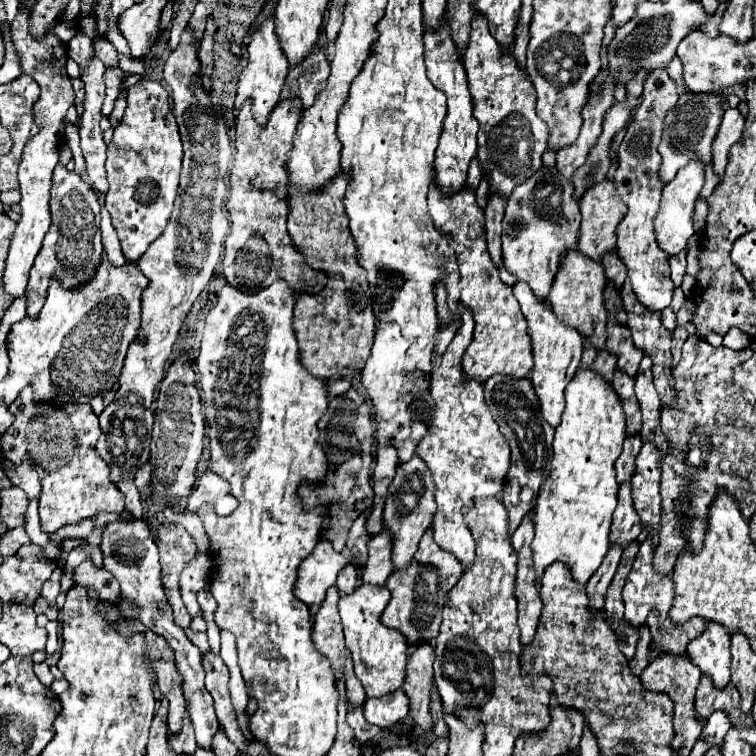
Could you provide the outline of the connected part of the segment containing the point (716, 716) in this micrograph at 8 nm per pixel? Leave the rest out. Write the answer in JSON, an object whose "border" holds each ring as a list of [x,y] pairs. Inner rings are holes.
{"border":[[[717,709],[717,711],[713,711],[711,717],[707,719],[705,729],[703,729],[703,737],[705,737],[711,745],[721,745],[725,733],[727,733],[729,729],[731,729],[729,715],[727,715],[725,711]]]}

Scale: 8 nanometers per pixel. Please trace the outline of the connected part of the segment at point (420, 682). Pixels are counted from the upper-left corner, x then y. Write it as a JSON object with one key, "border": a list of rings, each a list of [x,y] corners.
{"border":[[[419,643],[409,657],[407,677],[403,683],[403,691],[411,699],[409,715],[425,731],[429,731],[433,727],[431,711],[429,711],[429,693],[433,687],[433,661],[435,661],[433,645]]]}

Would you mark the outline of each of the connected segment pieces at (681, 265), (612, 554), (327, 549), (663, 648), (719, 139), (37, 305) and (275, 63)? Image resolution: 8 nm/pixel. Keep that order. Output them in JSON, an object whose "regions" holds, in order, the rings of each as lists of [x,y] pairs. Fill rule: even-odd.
{"regions":[[[[683,251],[683,253],[677,253],[677,255],[671,255],[669,257],[669,265],[671,265],[671,279],[675,281],[675,285],[679,287],[681,285],[681,279],[683,279],[683,275],[685,275],[685,255],[687,255],[687,251]]],[[[617,543],[615,545],[609,545],[609,551],[603,557],[599,569],[591,575],[591,579],[587,583],[587,591],[591,593],[591,607],[595,607],[595,609],[601,609],[603,607],[607,587],[609,587],[613,575],[615,575],[615,569],[619,565],[619,559],[621,559],[621,551],[623,551],[621,545],[617,545]]],[[[319,539],[313,553],[299,565],[299,581],[295,595],[317,609],[331,585],[335,585],[337,573],[347,565],[347,559],[337,553],[327,539]]],[[[653,609],[647,617],[647,625],[649,625],[651,635],[653,635],[651,643],[657,649],[655,653],[685,653],[687,643],[695,635],[703,633],[703,629],[705,629],[705,619],[701,619],[701,617],[693,617],[683,625],[677,625],[677,623],[667,619],[663,623],[663,627],[659,627],[657,619],[659,619],[657,611]]],[[[727,109],[725,111],[721,127],[719,127],[719,133],[717,133],[712,144],[713,169],[719,175],[719,179],[723,179],[723,173],[725,173],[729,147],[741,139],[743,125],[745,125],[745,119],[743,119],[743,115],[737,109]]],[[[61,163],[53,171],[51,217],[51,229],[43,239],[43,247],[31,267],[31,277],[27,285],[27,315],[31,317],[43,307],[51,277],[59,277],[67,287],[81,285],[83,281],[87,281],[87,277],[91,277],[91,271],[95,271],[95,265],[99,265],[103,253],[97,193],[87,181],[83,181],[75,171],[69,171]]],[[[267,15],[261,25],[257,29],[253,29],[251,33],[251,41],[247,45],[247,53],[249,53],[249,63],[243,69],[239,81],[237,81],[237,99],[235,99],[235,111],[241,109],[241,105],[247,99],[253,99],[253,115],[259,121],[259,125],[267,123],[267,115],[271,113],[271,109],[277,105],[287,71],[289,71],[289,61],[279,45],[279,37],[275,33],[275,23],[273,23],[273,15]]]]}

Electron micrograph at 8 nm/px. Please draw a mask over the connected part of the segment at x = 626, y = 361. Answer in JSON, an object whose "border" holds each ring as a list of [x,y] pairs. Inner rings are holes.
{"border":[[[615,317],[607,321],[607,349],[617,355],[617,367],[629,375],[637,373],[637,367],[643,359],[643,351],[635,347],[631,341],[631,333],[627,325],[617,323]]]}

